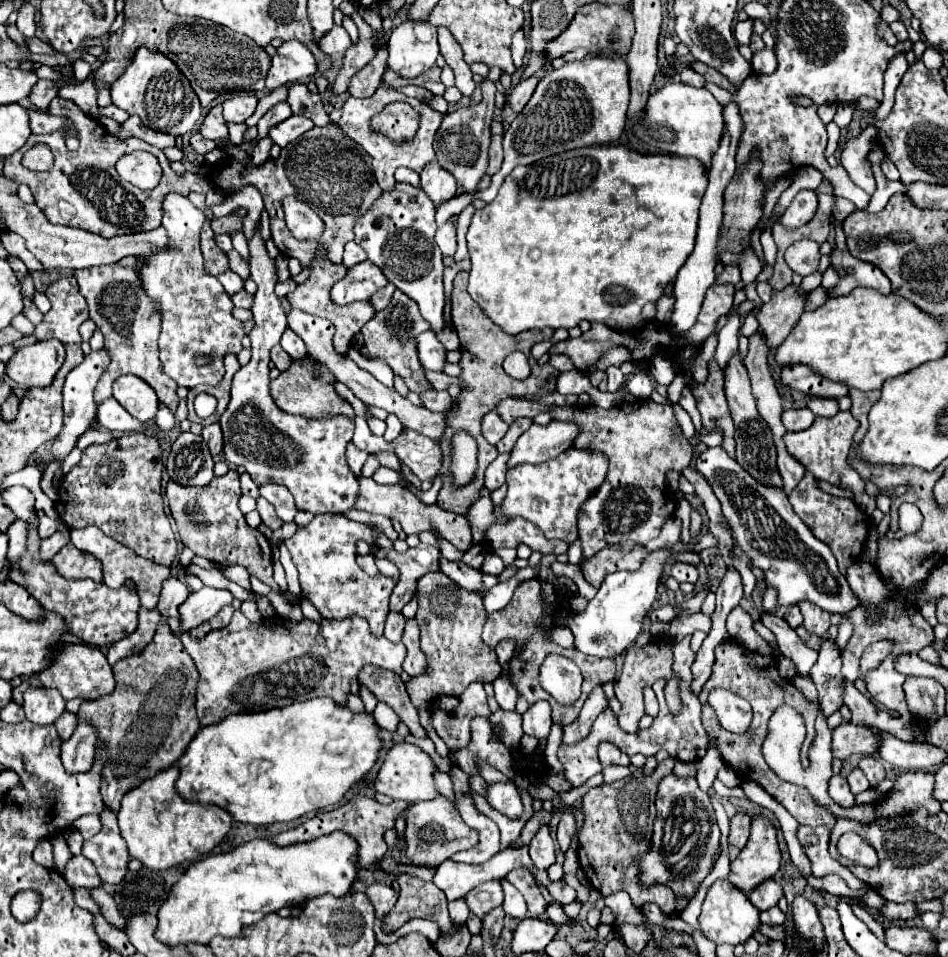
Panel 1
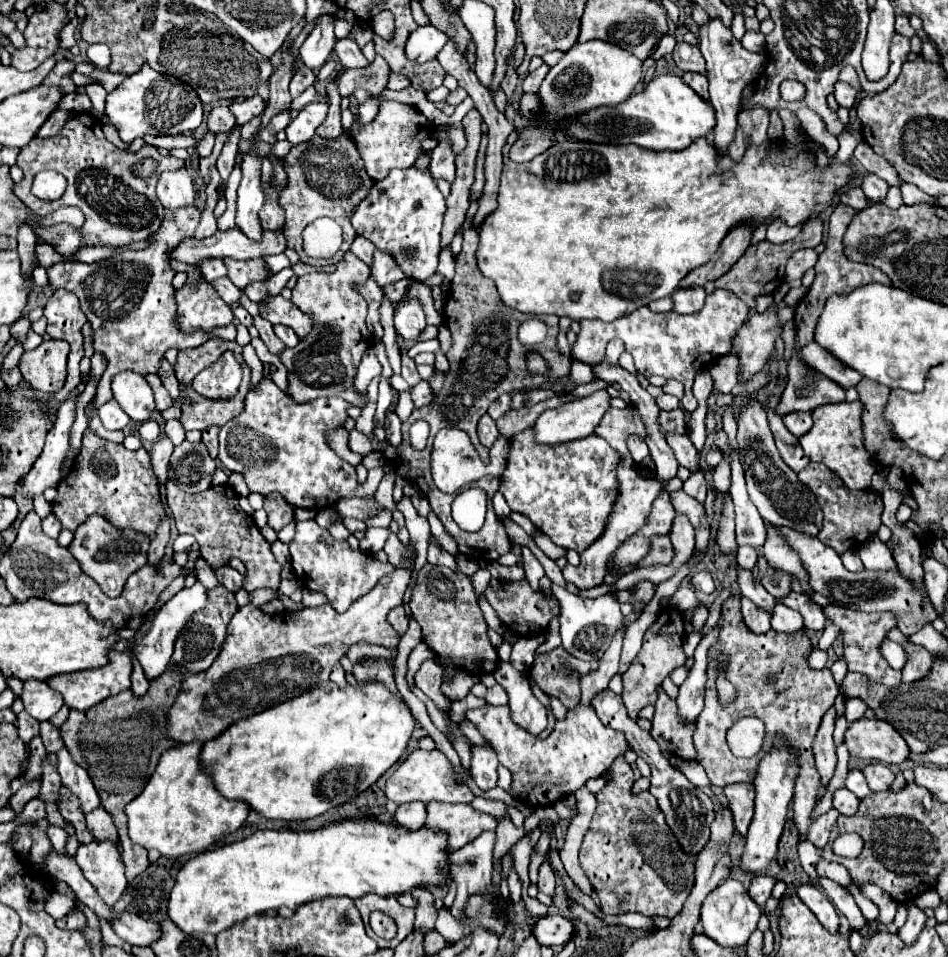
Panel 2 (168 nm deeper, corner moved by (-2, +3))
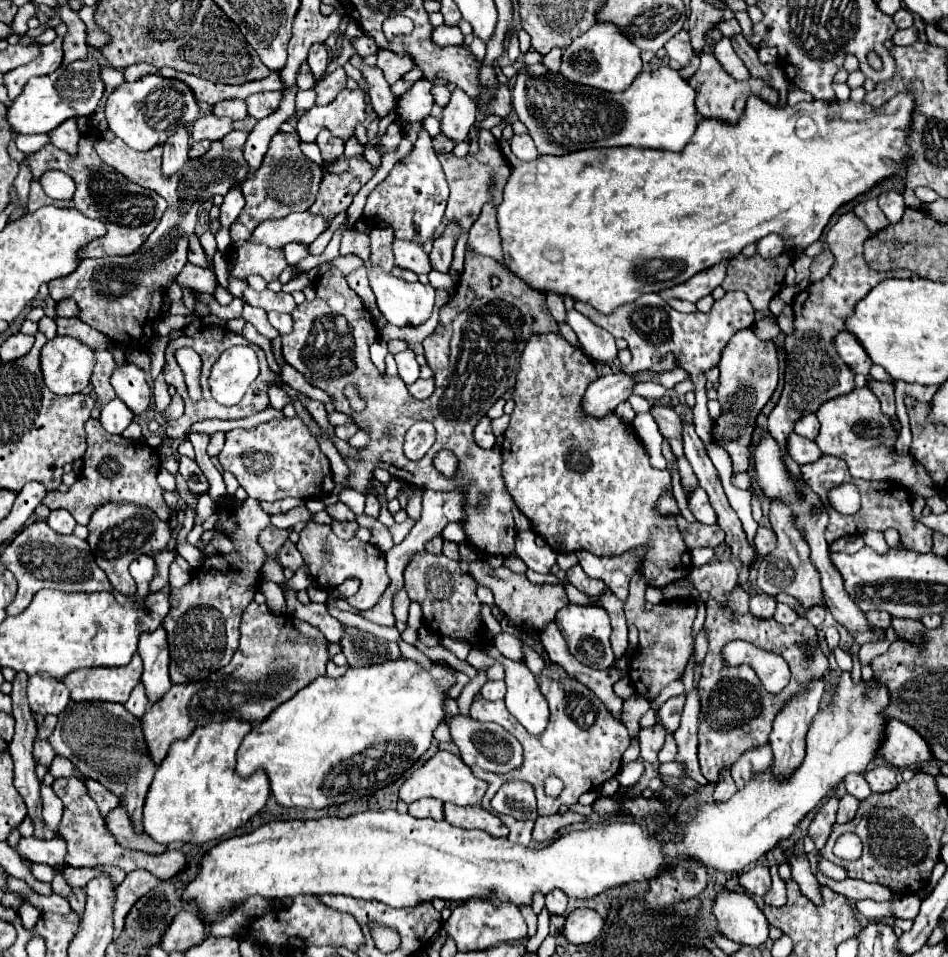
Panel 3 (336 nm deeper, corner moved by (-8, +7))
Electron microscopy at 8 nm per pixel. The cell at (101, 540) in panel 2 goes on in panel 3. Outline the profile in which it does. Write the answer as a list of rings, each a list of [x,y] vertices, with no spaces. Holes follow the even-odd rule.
[[[128,503],[102,505],[92,515],[88,523],[88,531],[90,531],[88,545],[96,555],[96,563],[104,569],[114,589],[120,591],[122,595],[132,595],[136,591],[136,583],[132,581],[132,575],[128,571],[132,559],[144,553],[162,551],[172,537],[172,529],[168,527],[168,521],[164,523],[162,519],[158,519],[156,513],[152,513],[152,509],[144,509],[142,505],[128,505]]]

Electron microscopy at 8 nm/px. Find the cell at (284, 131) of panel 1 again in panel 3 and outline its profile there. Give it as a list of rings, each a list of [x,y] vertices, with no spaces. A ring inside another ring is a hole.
[[[358,87],[354,91],[344,89],[332,103],[314,105],[308,109],[296,125],[304,143],[314,143],[316,135],[326,127],[334,137],[348,141],[354,135],[358,123],[366,119],[366,93]]]

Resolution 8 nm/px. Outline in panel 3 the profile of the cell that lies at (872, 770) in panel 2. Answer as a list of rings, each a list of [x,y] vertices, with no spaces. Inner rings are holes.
[[[874,767],[872,771],[864,773],[864,779],[868,781],[870,789],[874,793],[884,793],[884,791],[892,791],[896,789],[898,781],[896,781],[896,773],[890,767]]]

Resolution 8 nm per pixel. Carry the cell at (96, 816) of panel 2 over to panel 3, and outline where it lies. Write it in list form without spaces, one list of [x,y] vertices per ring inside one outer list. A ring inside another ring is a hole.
[[[116,807],[108,813],[106,827],[116,837],[116,841],[120,841],[120,845],[126,849],[138,849],[138,851],[152,853],[152,855],[160,855],[168,849],[168,845],[160,845],[152,841],[152,837],[148,837],[146,833],[136,833],[132,819],[128,817],[124,807]]]

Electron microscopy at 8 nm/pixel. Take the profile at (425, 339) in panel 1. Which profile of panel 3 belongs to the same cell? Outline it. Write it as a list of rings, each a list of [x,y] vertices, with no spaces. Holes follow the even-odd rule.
[[[378,265],[370,267],[368,279],[370,279],[372,293],[376,297],[376,305],[382,311],[382,315],[388,319],[388,323],[396,327],[404,327],[408,323],[422,325],[432,315],[432,309],[434,309],[434,287],[432,285],[422,285],[420,281],[408,283],[400,277],[394,277],[392,273],[384,273]]]

